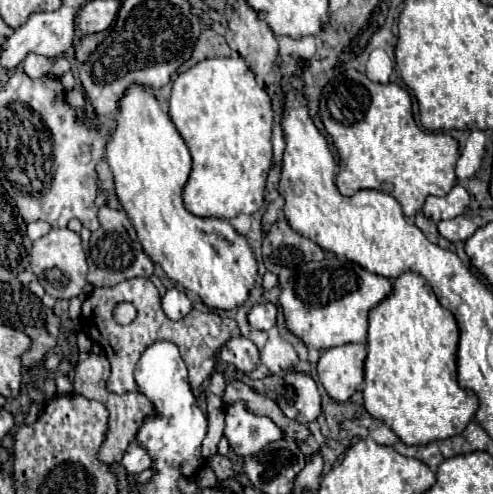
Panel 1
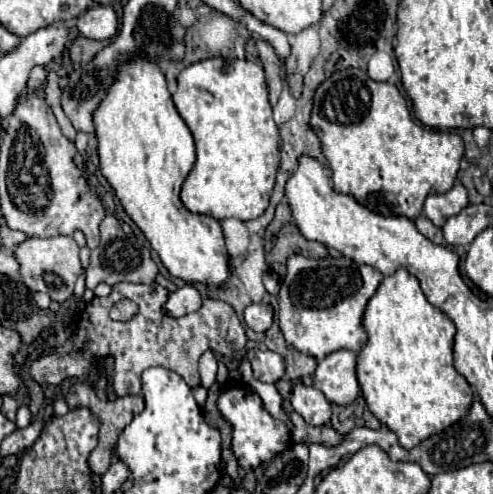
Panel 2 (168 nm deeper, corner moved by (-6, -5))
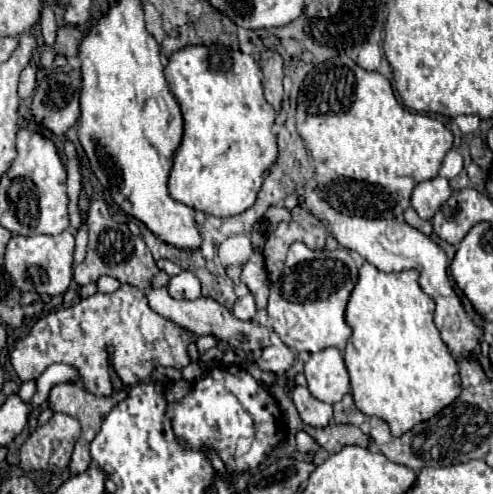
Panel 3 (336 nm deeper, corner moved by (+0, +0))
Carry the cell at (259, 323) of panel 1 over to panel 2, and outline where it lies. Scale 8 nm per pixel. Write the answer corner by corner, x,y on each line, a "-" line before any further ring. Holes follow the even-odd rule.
252,303
244,309
244,321
256,333
264,333
272,325
272,317
274,317
274,311
266,303

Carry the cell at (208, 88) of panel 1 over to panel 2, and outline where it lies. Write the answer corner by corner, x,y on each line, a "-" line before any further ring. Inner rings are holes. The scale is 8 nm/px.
224,57
198,61
180,71
178,89
172,97
180,117
186,121
196,143
196,163
188,173
180,193
184,207
192,213
210,215
214,219
236,217
248,221
260,217
268,207
276,171
280,167
280,133
272,119
272,105
268,103
268,89
264,83
262,65

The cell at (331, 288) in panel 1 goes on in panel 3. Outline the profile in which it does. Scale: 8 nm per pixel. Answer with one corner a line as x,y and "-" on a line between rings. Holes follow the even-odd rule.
294,242
288,250
286,262
284,262
284,274
282,278
270,286
270,298
268,298
268,320
272,330
280,336
280,340
296,350
296,352
320,352
324,348
338,348
344,350
346,342
352,336
352,328
346,324
346,304
354,290
354,284
358,280
358,264
354,262
352,254
346,248
336,250
310,250
302,242

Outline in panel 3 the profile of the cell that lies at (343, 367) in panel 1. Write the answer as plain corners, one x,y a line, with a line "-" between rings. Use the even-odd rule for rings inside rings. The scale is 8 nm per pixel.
326,348
310,354
304,364
304,376
310,392
326,404
340,402
350,390
350,378
338,348

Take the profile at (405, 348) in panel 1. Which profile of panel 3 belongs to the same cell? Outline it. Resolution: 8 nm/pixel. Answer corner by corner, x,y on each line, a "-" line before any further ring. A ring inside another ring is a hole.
368,262
360,266
360,276
346,308
346,322
352,328
352,338
348,340
348,346
344,350
344,362
350,374
356,408
368,416
382,418
390,426
392,436
406,434
408,430
412,430
412,426
432,418
460,396
462,388
458,362
440,340
432,316
434,302
418,286
416,270
386,274
376,270

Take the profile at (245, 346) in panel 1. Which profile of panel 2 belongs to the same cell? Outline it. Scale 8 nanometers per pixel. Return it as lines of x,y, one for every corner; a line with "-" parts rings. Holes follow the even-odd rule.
250,349
246,359
252,363
254,377
264,383
276,383
286,373
286,363
282,355
270,349

